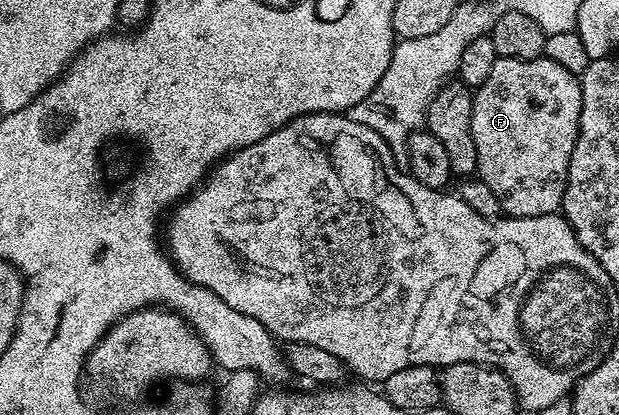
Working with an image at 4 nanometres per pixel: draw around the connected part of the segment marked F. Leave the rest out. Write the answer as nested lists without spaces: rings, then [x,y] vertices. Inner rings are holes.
[[[546,57],[537,59],[498,58],[493,69],[489,69],[489,77],[485,77],[485,81],[480,87],[474,88],[471,104],[473,105],[473,145],[477,145],[477,175],[478,178],[485,181],[485,185],[489,185],[489,189],[493,189],[493,194],[497,197],[500,208],[512,219],[556,214],[563,205],[569,161],[573,157],[573,145],[577,145],[577,137],[579,136],[579,122],[581,121],[580,76],[569,73],[569,69],[561,69],[561,65],[557,65],[557,61]]]

